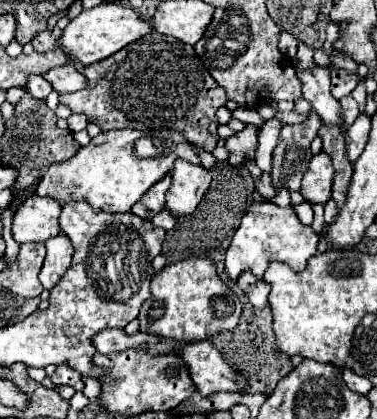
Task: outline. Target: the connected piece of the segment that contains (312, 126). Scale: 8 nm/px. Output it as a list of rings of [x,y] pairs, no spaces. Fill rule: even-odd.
[[[310,111],[308,119],[298,125],[284,125],[280,131],[280,143],[274,149],[274,169],[272,179],[278,187],[290,187],[290,191],[300,189],[302,175],[312,159],[310,143],[318,135],[322,121]]]

